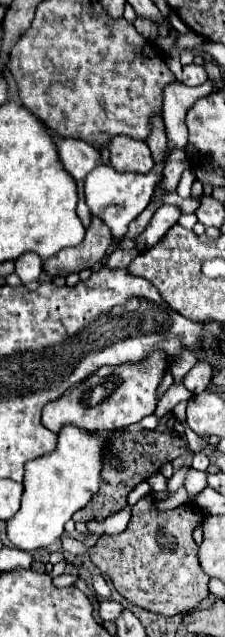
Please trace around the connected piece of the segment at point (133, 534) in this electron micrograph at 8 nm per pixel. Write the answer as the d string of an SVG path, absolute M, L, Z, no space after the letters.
M143 497L133 505L133 515L123 533L101 535L95 547L83 547L83 543L79 543L71 537L63 537L63 549L71 551L71 553L81 553L81 551L89 553L89 557L97 565L97 569L113 581L113 587L125 599L129 599L133 605L143 607L147 611L171 617L171 615L195 609L197 603L209 595L209 589L207 589L209 575L203 573L203 569L197 561L197 543L193 541L193 529L201 525L201 519L203 519L203 515L199 513L197 507L183 505L183 507L171 509L171 511L155 511L151 497Z

